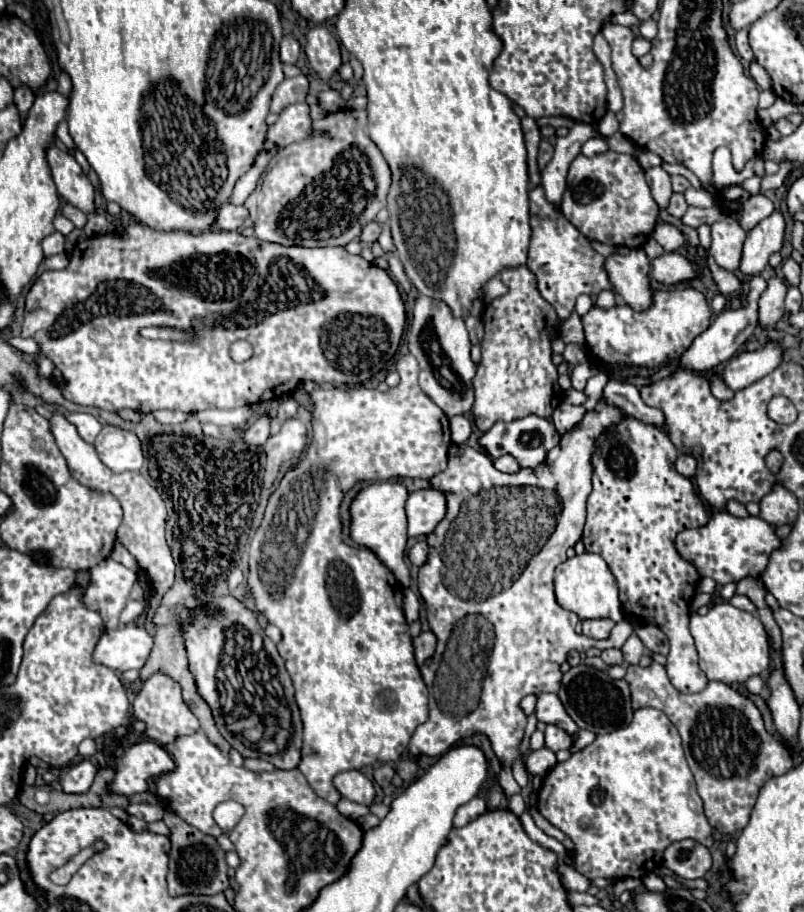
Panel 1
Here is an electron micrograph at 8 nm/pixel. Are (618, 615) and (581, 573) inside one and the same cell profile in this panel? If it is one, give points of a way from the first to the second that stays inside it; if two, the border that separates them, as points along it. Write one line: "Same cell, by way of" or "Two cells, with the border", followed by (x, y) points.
Same cell, by way of (604, 591), (588, 587)

